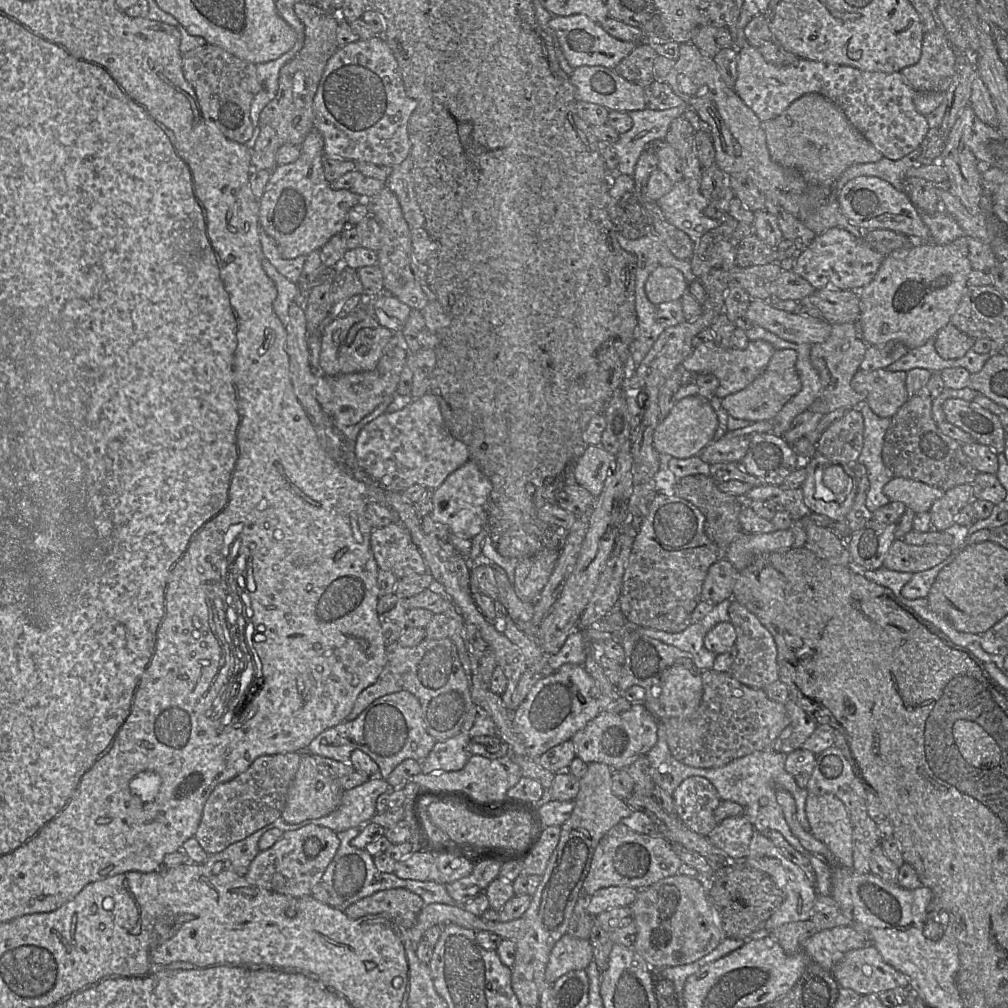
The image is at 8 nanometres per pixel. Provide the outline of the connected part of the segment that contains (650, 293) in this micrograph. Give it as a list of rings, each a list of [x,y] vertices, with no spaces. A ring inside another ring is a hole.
[[[658,267],[648,277],[645,291],[648,299],[655,305],[678,301],[688,290],[688,281],[675,267]]]

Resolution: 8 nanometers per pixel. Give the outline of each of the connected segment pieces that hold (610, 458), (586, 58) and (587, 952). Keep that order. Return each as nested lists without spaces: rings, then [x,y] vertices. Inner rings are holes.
[[[587,445],[582,455],[574,461],[572,473],[577,484],[597,497],[615,464],[615,456],[601,445]]]
[[[584,14],[553,16],[550,21],[550,28],[557,34],[563,53],[573,68],[580,66],[603,66],[614,69],[639,44],[622,41],[611,36],[604,30],[601,24],[591,20]]]
[[[566,933],[554,945],[546,967],[545,978],[552,985],[562,975],[573,970],[585,970],[594,960],[590,940]]]

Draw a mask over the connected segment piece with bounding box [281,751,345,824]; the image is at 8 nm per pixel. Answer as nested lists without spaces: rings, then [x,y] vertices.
[[[308,752],[301,753],[299,768],[292,780],[281,817],[289,824],[316,819],[333,812],[340,804],[343,790],[336,779],[319,769],[313,756]]]

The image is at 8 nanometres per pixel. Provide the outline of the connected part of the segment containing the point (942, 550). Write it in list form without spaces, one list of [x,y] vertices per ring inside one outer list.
[[[895,539],[884,560],[884,567],[897,572],[917,573],[931,569],[952,553],[952,546],[909,545],[903,539]]]

